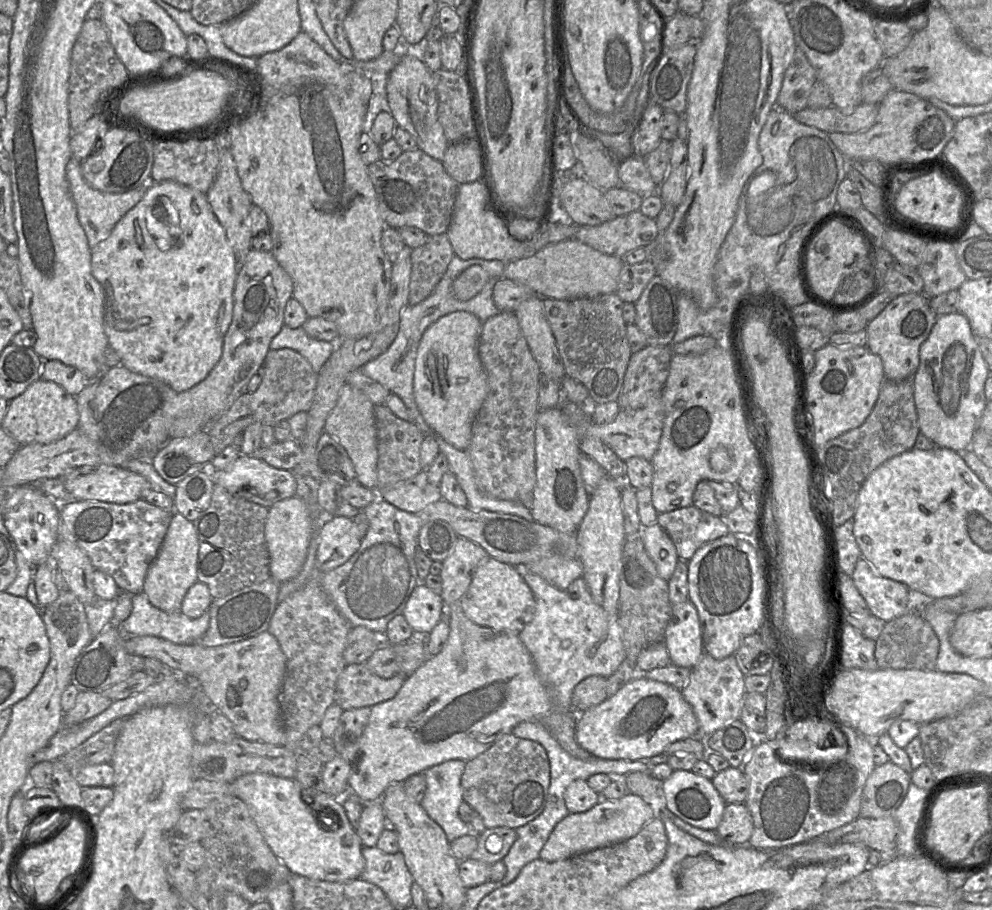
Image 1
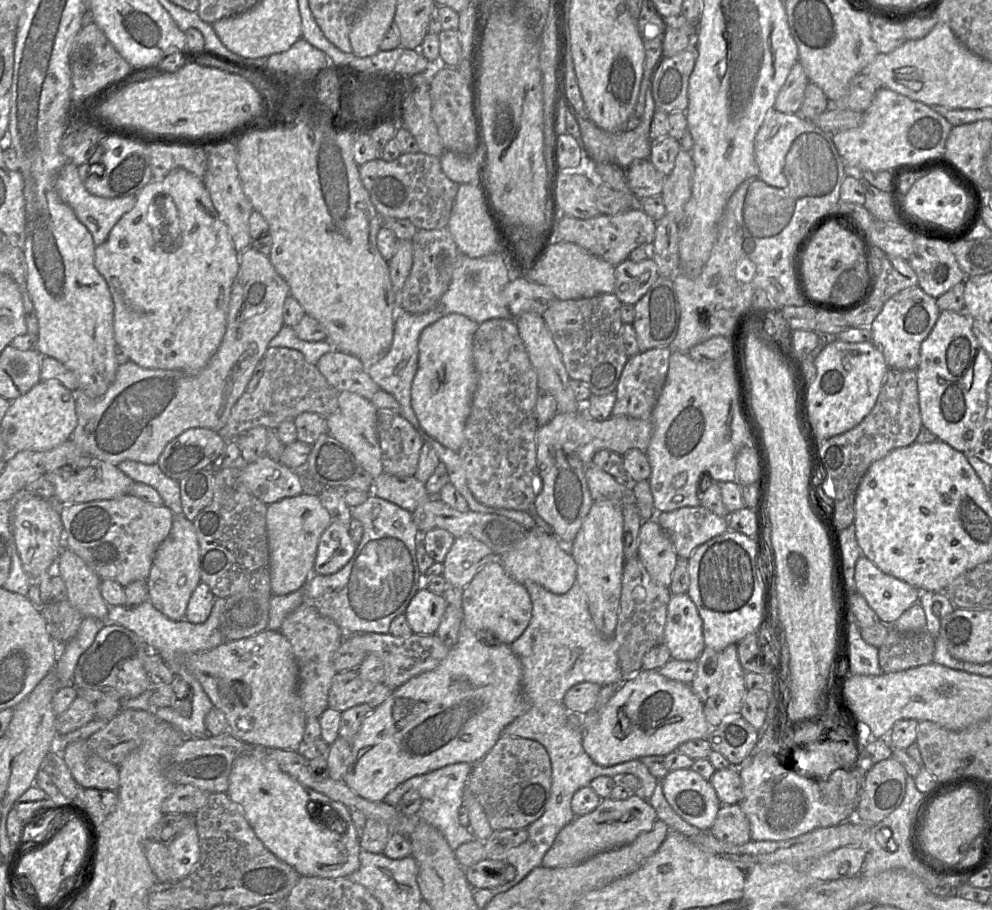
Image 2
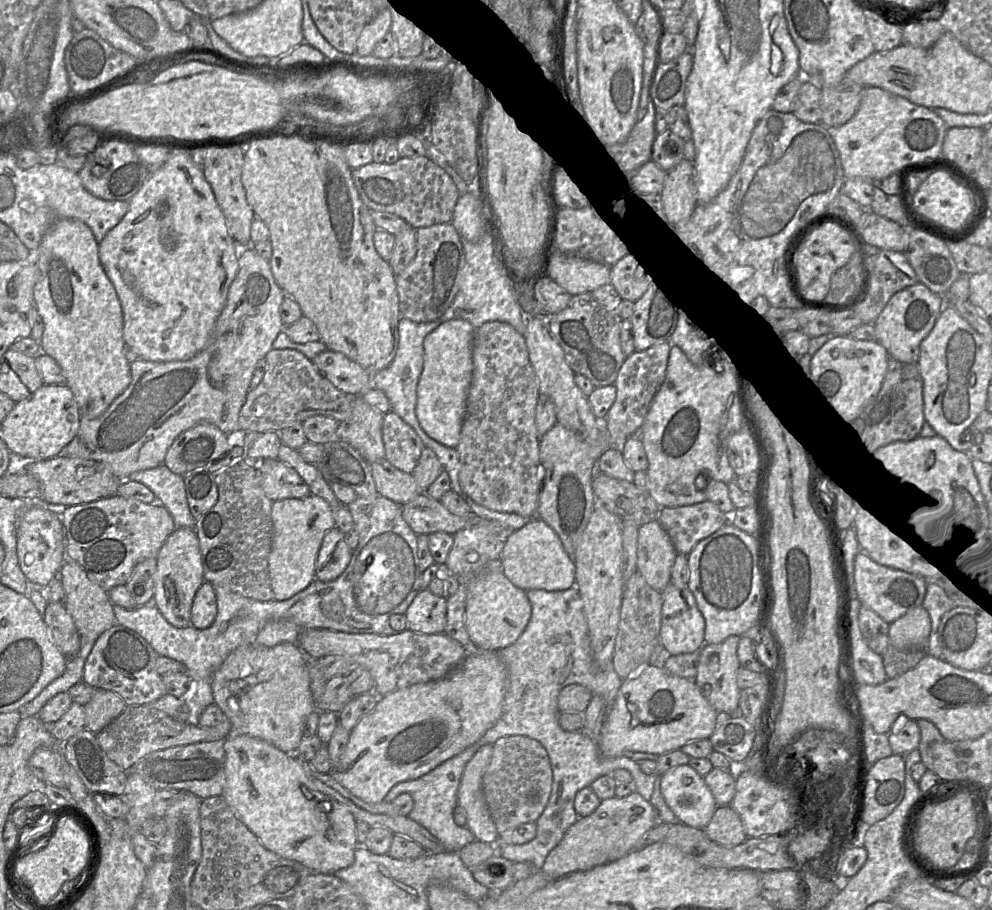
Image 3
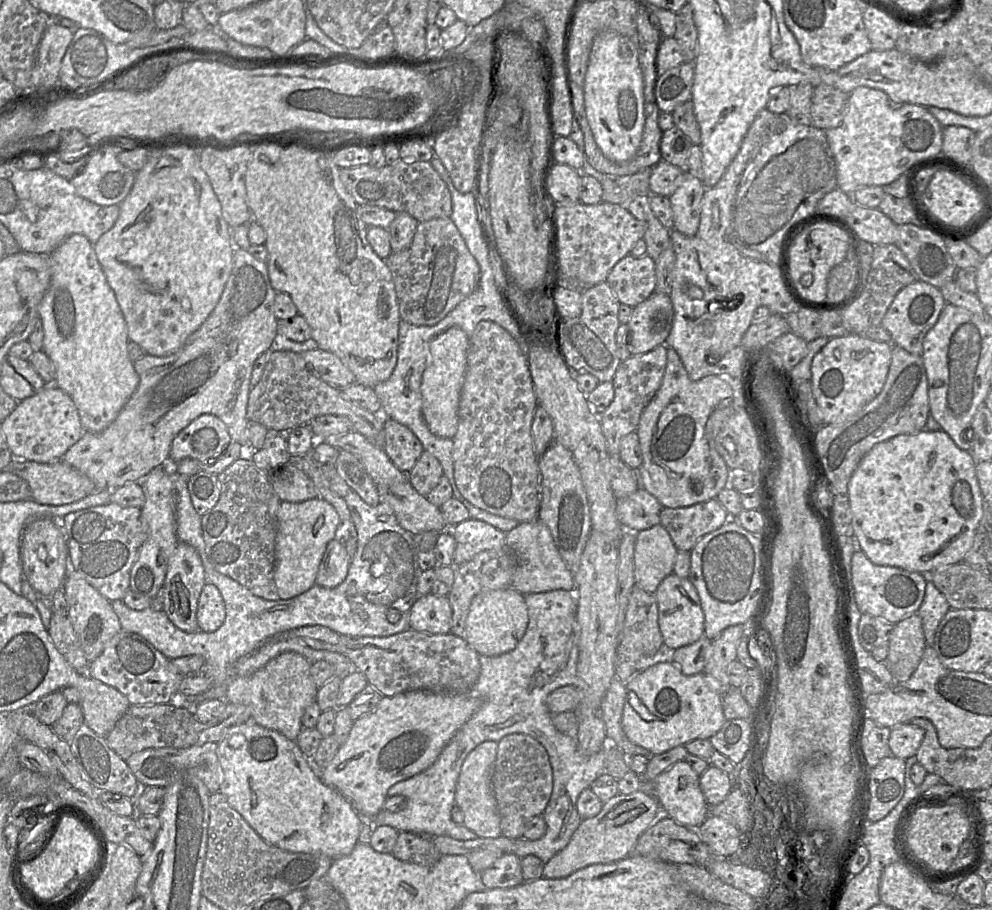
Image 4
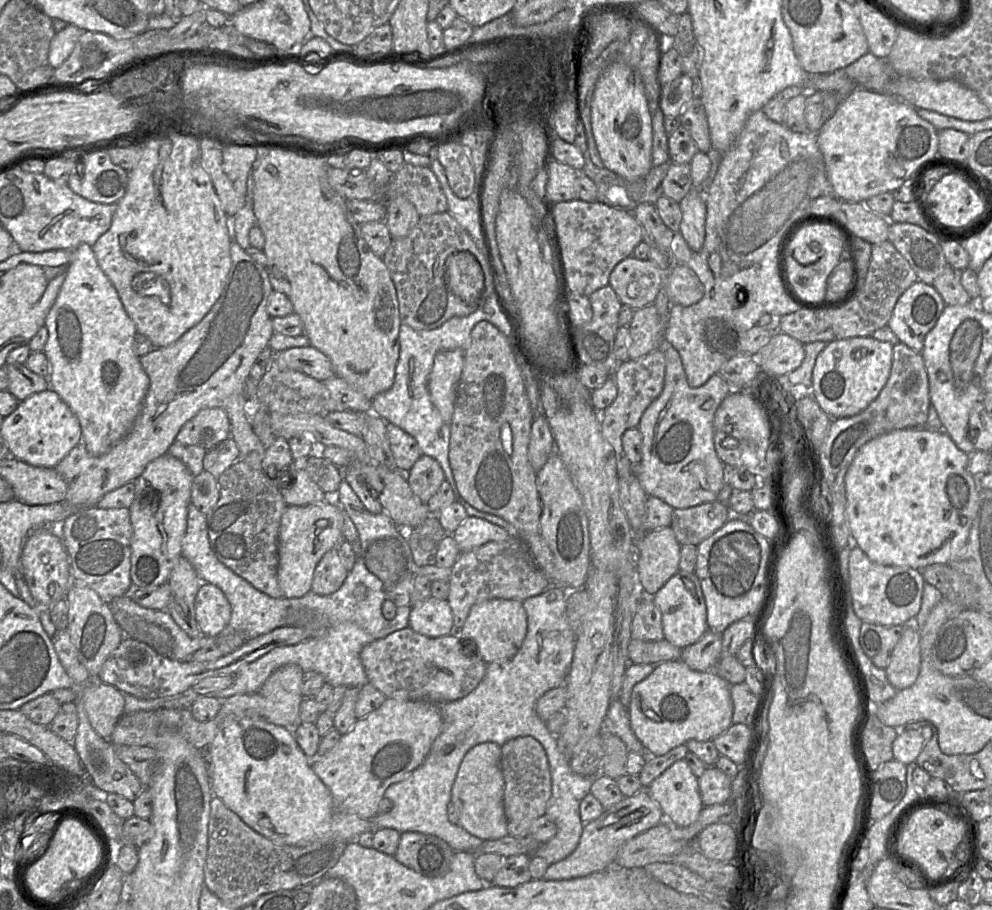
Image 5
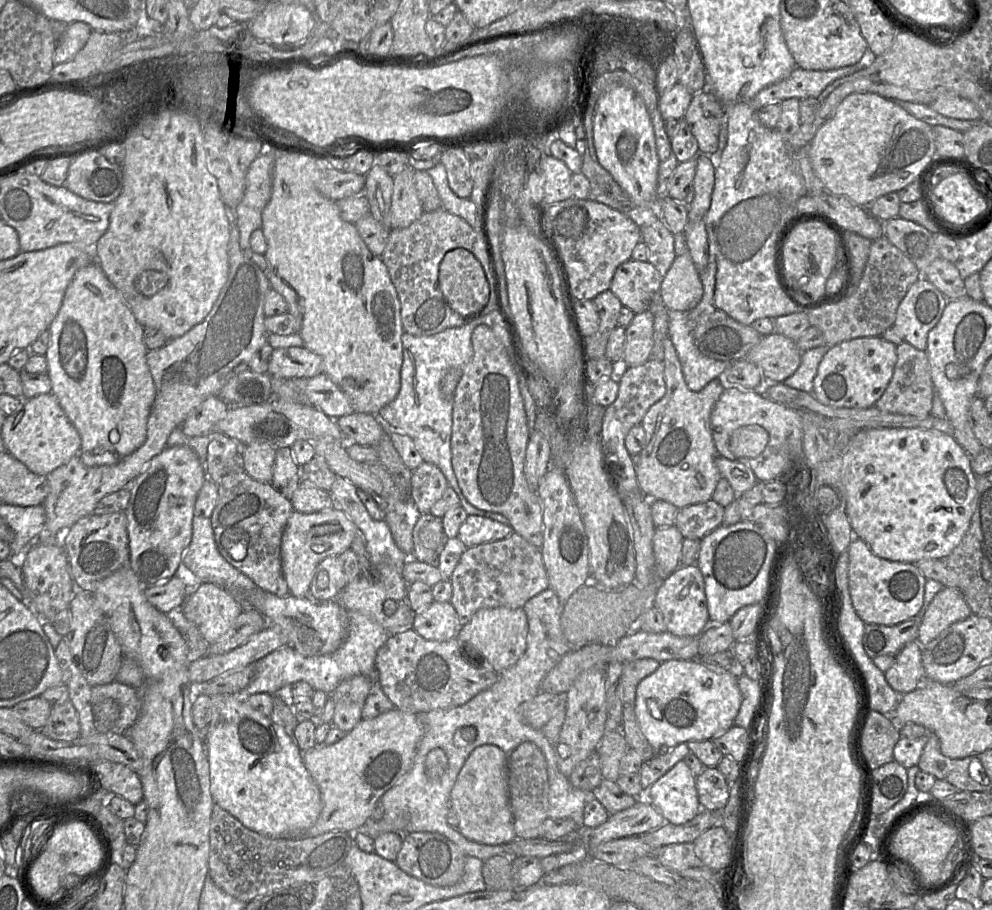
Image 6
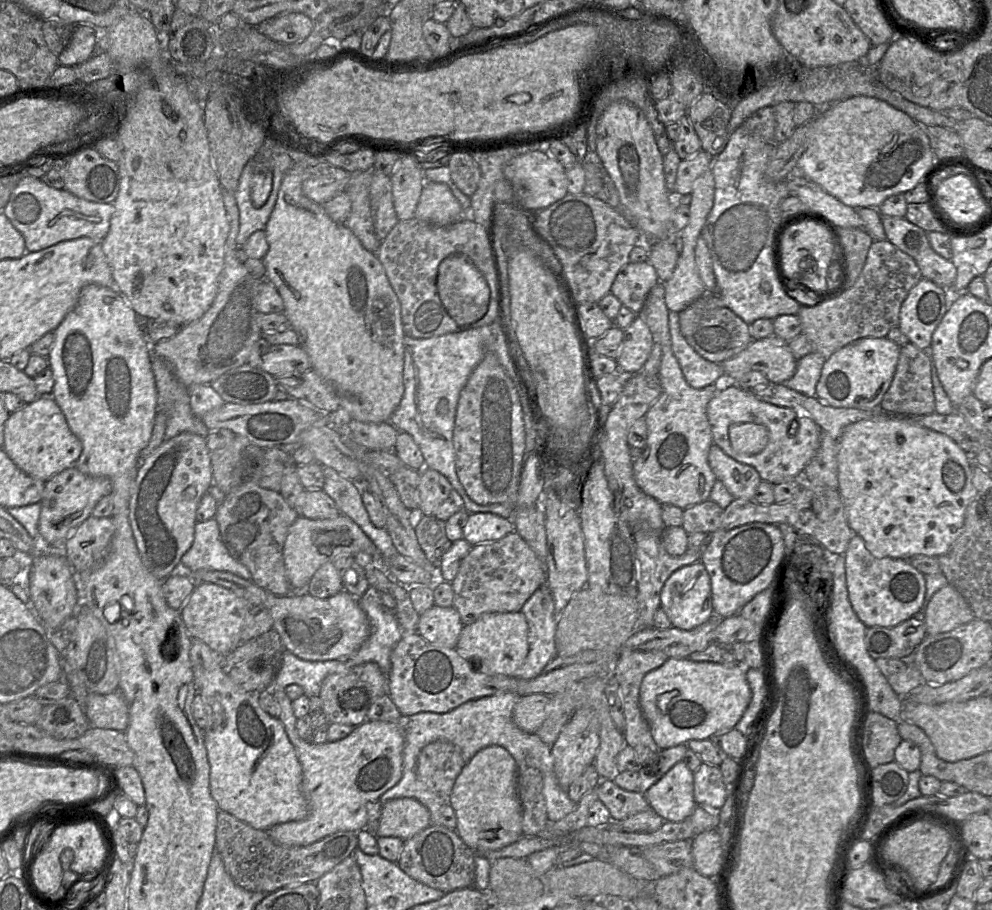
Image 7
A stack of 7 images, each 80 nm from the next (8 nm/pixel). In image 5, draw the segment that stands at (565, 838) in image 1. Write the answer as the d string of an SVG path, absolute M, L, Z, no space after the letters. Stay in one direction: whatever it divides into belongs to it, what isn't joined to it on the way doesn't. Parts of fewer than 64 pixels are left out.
M642 789L630 797L624 797L595 820L583 823L583 830L576 849L566 858L548 866L543 879L568 880L588 876L604 870L614 863L621 846L629 839L641 834L664 821L664 815L658 804L650 797L647 789Z

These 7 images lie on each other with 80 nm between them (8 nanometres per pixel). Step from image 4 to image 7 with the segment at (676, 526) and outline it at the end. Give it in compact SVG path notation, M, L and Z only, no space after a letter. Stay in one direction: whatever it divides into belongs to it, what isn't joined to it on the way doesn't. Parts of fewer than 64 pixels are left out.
M709 499L690 506L683 510L682 528L687 534L698 532L712 534L720 527L723 510L717 503Z

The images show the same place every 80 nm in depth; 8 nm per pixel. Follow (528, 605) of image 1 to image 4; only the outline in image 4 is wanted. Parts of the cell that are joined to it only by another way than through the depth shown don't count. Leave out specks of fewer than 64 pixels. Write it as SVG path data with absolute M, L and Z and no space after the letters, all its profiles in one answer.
M512 587L478 594L471 602L465 621L464 640L479 655L499 656L515 649L525 634L528 612L524 595Z

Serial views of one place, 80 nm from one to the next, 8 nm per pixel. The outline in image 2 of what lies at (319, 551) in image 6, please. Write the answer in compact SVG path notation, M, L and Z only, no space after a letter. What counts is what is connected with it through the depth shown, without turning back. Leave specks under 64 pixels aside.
M299 494L267 507L270 584L273 595L287 595L304 587L312 575L318 543L332 519L319 496Z

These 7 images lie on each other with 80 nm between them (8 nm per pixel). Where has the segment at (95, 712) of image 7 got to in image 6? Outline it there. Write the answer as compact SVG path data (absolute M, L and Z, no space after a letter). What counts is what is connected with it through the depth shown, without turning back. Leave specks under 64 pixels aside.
M117 681L92 686L92 706L107 698L115 700L120 706L120 714L113 725L112 731L126 733L139 718L142 706L141 692Z

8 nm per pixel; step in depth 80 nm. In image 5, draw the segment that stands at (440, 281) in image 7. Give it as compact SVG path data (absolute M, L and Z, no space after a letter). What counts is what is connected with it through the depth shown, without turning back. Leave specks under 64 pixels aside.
M468 251L449 255L444 265L444 280L451 292L466 304L474 304L485 288L484 273Z

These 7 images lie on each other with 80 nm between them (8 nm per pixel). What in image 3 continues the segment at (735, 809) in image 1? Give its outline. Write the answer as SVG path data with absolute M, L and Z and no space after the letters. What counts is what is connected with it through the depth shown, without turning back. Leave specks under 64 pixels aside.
M730 805L718 806L703 830L712 841L726 847L737 846L748 838L739 814Z

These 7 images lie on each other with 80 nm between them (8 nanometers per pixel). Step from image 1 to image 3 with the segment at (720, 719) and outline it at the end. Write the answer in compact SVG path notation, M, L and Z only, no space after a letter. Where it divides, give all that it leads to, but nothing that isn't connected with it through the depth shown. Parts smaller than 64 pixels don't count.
M731 635L718 644L703 645L700 652L695 683L701 693L721 716L729 716L738 712L740 689L737 685L737 671L740 662L737 656L737 646L740 636Z

